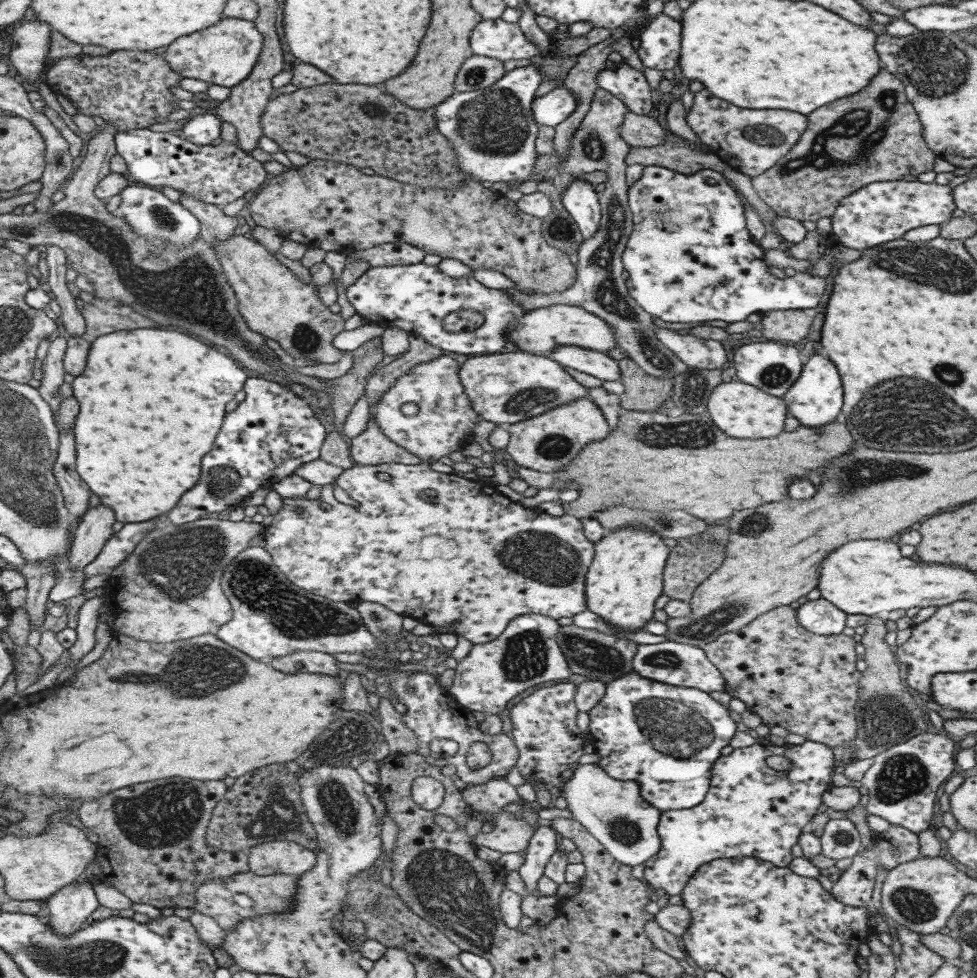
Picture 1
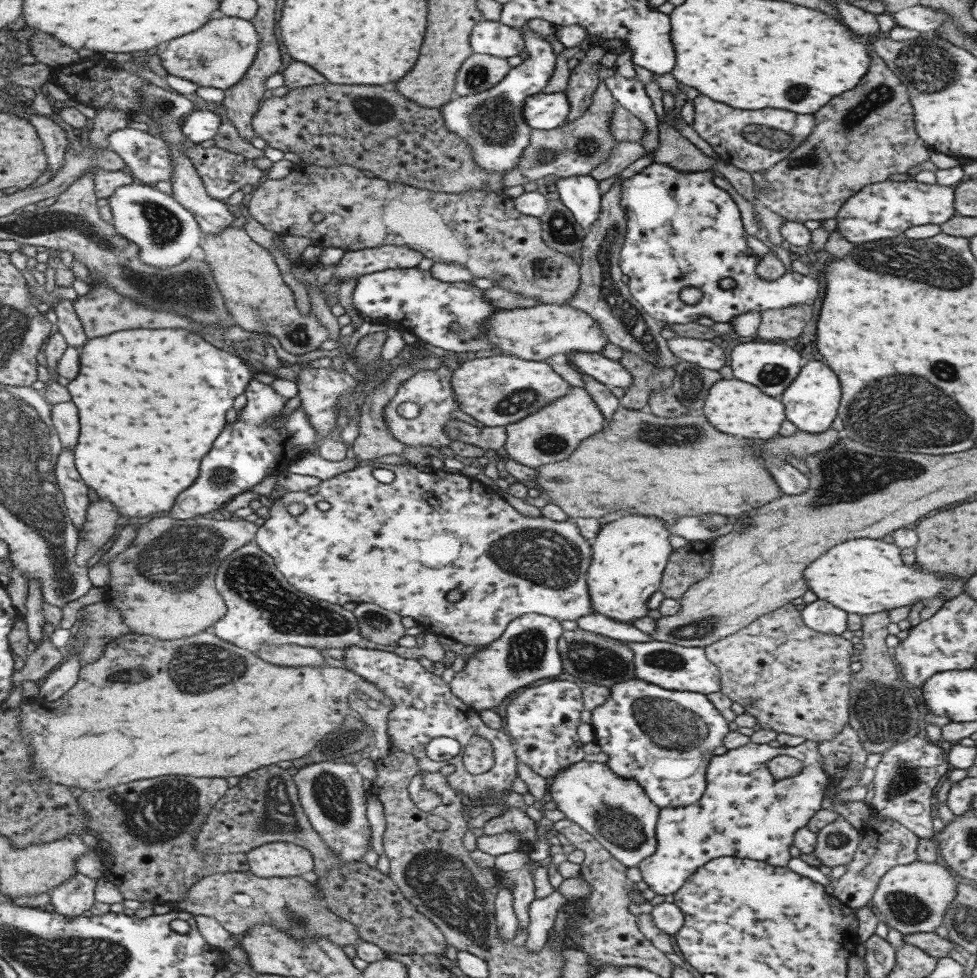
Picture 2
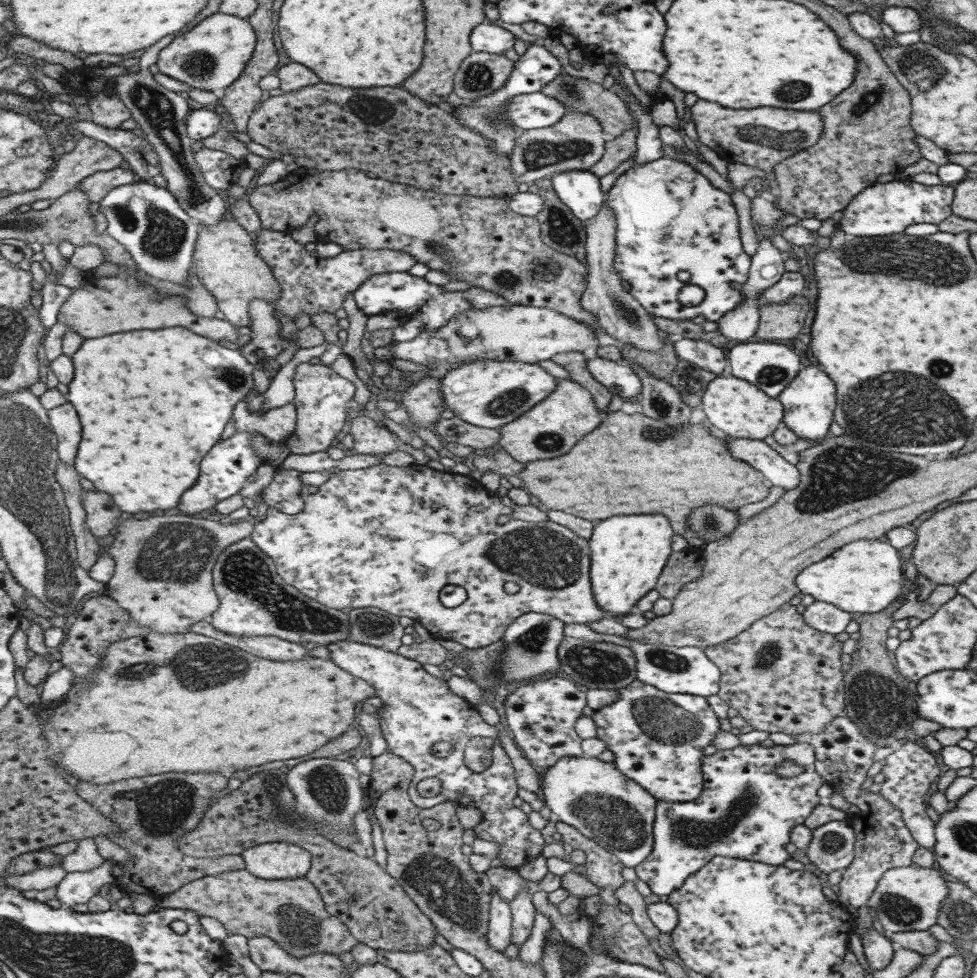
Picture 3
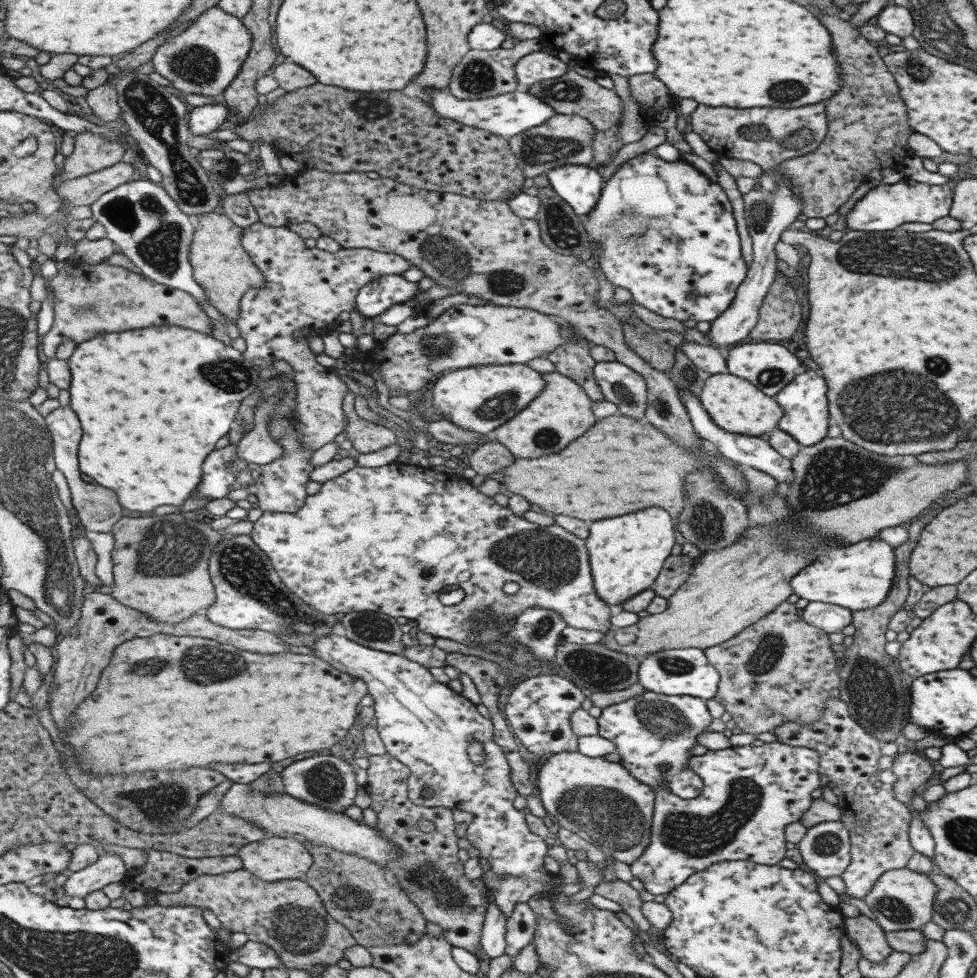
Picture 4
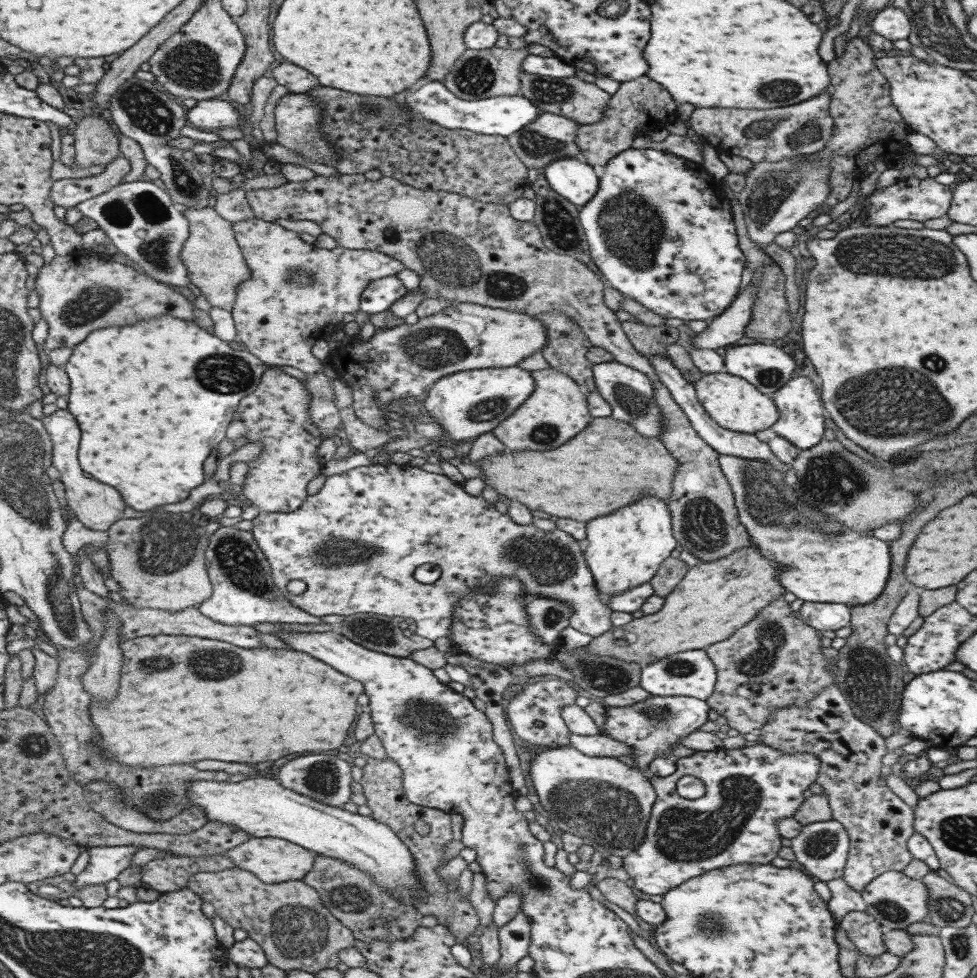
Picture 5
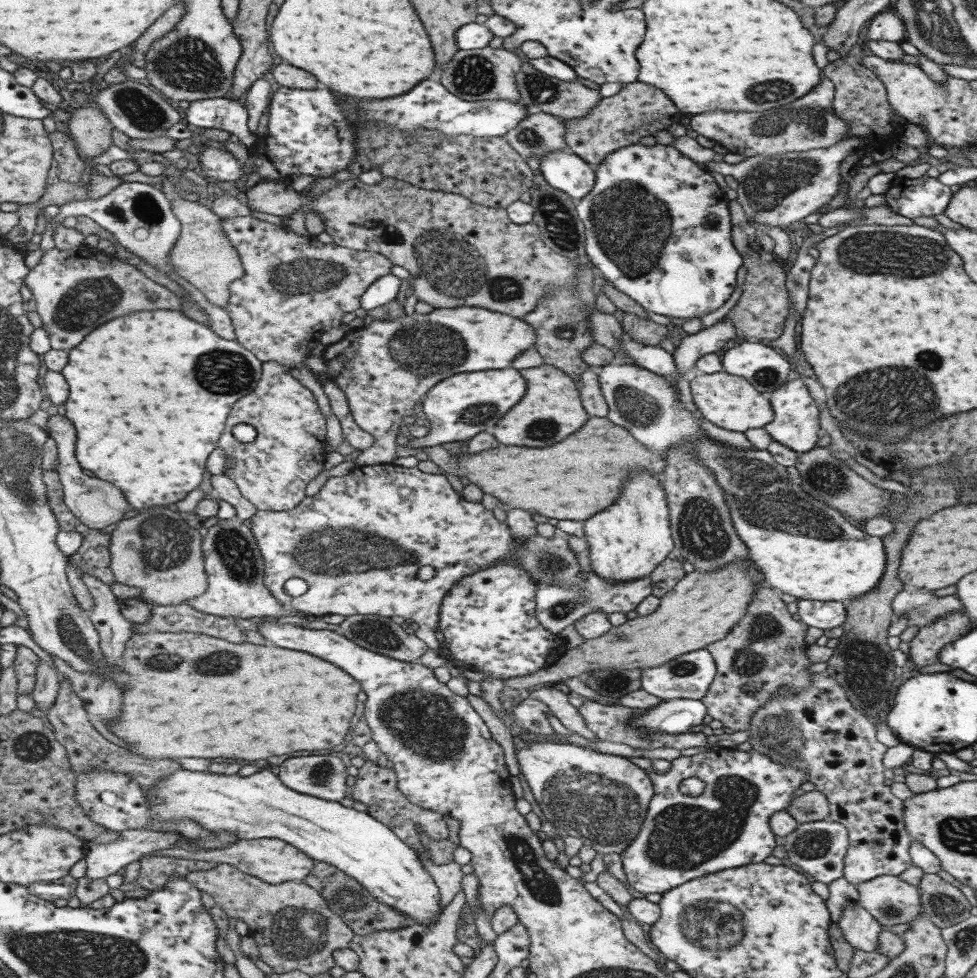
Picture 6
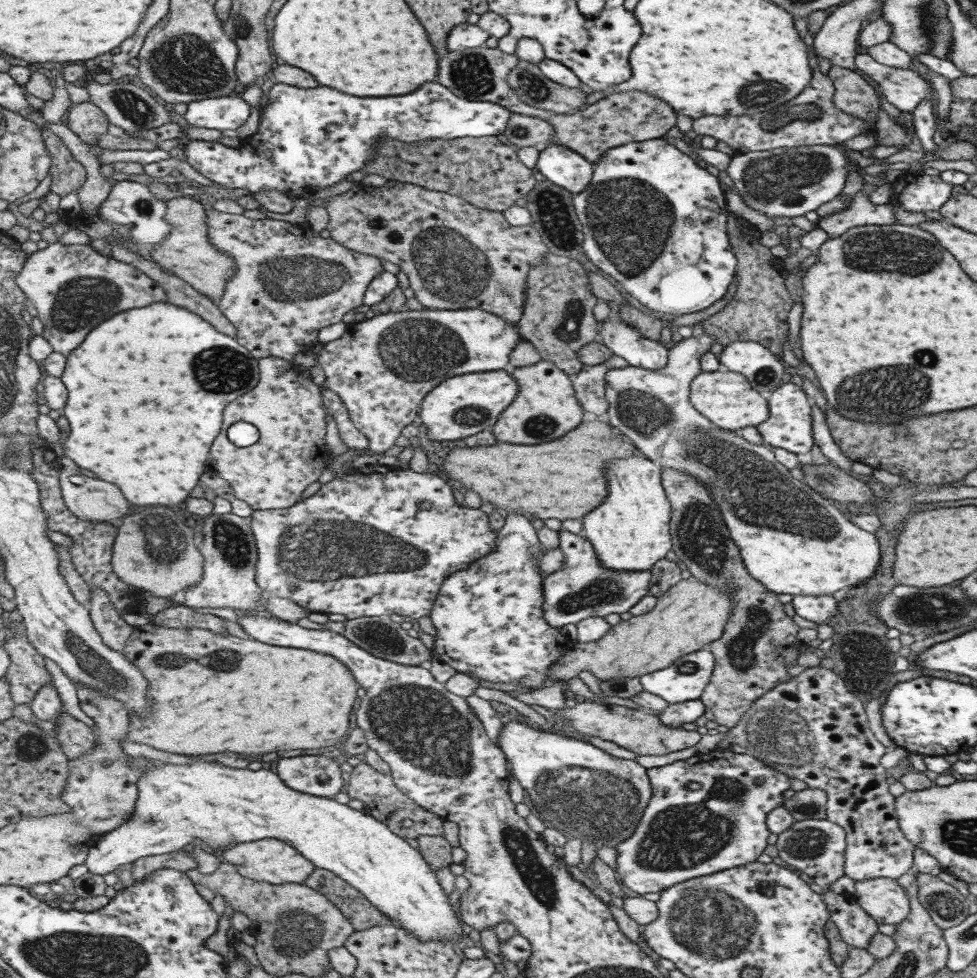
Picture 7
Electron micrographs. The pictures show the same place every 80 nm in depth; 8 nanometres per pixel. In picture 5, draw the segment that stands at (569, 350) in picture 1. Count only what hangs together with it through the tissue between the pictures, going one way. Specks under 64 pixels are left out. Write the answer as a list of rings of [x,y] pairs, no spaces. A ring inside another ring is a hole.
[[[603,362],[592,366],[594,388],[610,406],[610,417],[631,424],[645,438],[662,434],[662,416],[654,404],[654,388],[646,374],[618,362]]]

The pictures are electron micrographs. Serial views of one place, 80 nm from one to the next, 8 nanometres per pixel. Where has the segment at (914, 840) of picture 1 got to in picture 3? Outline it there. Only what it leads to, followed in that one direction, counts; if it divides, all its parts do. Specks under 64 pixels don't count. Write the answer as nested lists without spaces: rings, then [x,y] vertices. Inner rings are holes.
[[[845,715],[837,716],[835,720],[831,720],[821,733],[817,734],[797,734],[792,737],[795,743],[804,743],[811,745],[814,749],[814,768],[817,774],[821,776],[825,784],[829,784],[833,790],[841,792],[841,796],[857,807],[855,816],[847,820],[849,827],[855,833],[853,841],[853,858],[852,861],[843,870],[840,881],[838,882],[839,893],[836,894],[837,902],[850,904],[855,908],[859,908],[866,904],[868,896],[871,896],[877,881],[881,875],[889,868],[897,868],[909,866],[913,853],[918,844],[913,840],[911,834],[907,831],[903,824],[901,814],[889,802],[884,799],[883,795],[878,793],[870,793],[869,789],[864,789],[862,785],[865,783],[867,770],[873,761],[873,754],[876,750],[875,744],[871,744],[867,739],[861,737],[856,725],[853,724]]]

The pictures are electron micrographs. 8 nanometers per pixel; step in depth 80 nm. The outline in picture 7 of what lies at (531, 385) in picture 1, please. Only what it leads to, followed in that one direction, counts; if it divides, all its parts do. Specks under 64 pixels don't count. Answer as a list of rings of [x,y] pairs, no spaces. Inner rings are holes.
[[[503,369],[451,376],[442,380],[420,400],[419,422],[426,425],[431,441],[466,439],[482,430],[489,431],[494,420],[517,393],[514,378]]]

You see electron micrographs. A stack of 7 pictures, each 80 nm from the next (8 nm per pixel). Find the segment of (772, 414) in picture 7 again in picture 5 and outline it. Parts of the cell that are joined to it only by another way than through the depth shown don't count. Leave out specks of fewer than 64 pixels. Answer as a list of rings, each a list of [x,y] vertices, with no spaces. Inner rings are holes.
[[[800,375],[789,379],[781,388],[771,394],[771,400],[778,412],[777,420],[772,424],[771,430],[800,451],[815,446],[822,439],[821,435],[825,430],[823,427],[825,411],[819,405],[819,397],[815,395],[812,384],[806,377],[803,378]]]

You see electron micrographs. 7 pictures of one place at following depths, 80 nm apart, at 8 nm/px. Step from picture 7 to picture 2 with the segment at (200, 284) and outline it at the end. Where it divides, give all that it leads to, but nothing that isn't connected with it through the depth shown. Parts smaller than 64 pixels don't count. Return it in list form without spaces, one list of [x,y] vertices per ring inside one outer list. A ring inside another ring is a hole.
[[[227,226],[215,236],[203,236],[200,247],[211,279],[239,328],[273,336],[284,350],[294,355],[307,354],[328,340],[327,329],[315,321],[312,313],[301,315],[297,311],[292,292],[283,283],[270,252],[252,242],[242,228]]]

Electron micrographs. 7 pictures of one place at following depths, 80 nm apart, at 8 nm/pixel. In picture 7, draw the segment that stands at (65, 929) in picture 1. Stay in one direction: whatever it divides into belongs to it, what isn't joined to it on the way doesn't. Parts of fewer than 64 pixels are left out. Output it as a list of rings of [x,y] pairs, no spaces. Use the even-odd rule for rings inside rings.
[[[195,756],[187,766],[185,764],[157,764],[157,768],[146,768],[138,774],[137,780],[138,798],[135,802],[135,812],[133,816],[127,818],[125,824],[121,824],[117,830],[106,833],[100,836],[95,846],[92,846],[92,850],[88,854],[85,866],[87,871],[91,871],[96,875],[108,875],[109,873],[118,872],[120,869],[129,866],[129,864],[135,862],[137,859],[143,858],[155,858],[155,856],[167,856],[167,854],[173,855],[174,853],[181,852],[183,846],[191,844],[191,841],[197,842],[200,840],[203,843],[203,848],[208,851],[221,851],[230,845],[251,842],[261,839],[277,839],[286,842],[291,848],[294,848],[303,858],[306,858],[313,864],[314,868],[322,868],[332,872],[335,876],[344,880],[349,886],[352,886],[355,890],[358,890],[377,910],[384,914],[389,920],[392,920],[391,924],[402,928],[405,932],[413,935],[415,939],[421,942],[427,942],[428,940],[434,940],[435,942],[444,942],[448,940],[453,943],[454,940],[461,938],[461,924],[457,920],[455,911],[451,909],[451,903],[449,903],[445,891],[440,887],[436,874],[429,868],[429,865],[425,862],[425,859],[421,856],[421,853],[416,849],[413,849],[405,840],[400,836],[397,836],[387,828],[385,824],[375,820],[375,818],[368,816],[363,810],[357,810],[349,808],[346,804],[337,803],[334,799],[306,795],[302,792],[297,792],[288,786],[273,772],[269,770],[237,770],[237,768],[227,768],[227,766],[219,766],[215,762],[207,762],[207,760],[201,760],[201,756]]]

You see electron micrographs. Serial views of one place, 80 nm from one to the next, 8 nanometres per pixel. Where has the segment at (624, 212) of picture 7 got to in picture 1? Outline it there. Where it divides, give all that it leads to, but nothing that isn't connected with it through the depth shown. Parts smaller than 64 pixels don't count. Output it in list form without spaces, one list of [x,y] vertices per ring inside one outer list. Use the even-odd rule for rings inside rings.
[[[646,166],[642,170],[642,173],[639,175],[639,178],[637,180],[633,181],[633,184],[631,186],[627,187],[626,192],[626,198],[627,198],[627,206],[629,206],[629,211],[631,212],[631,221],[632,221],[632,232],[629,234],[628,240],[625,244],[625,247],[623,249],[622,255],[621,255],[621,263],[622,268],[627,272],[627,280],[625,280],[625,286],[628,292],[628,295],[638,304],[639,307],[641,307],[647,314],[650,314],[651,316],[655,316],[655,318],[659,318],[659,320],[663,320],[665,322],[681,322],[687,324],[687,322],[705,322],[707,320],[723,320],[723,322],[727,322],[727,324],[731,322],[739,322],[739,320],[745,320],[749,315],[755,314],[755,313],[764,313],[770,310],[785,310],[785,309],[804,309],[804,308],[816,308],[818,305],[817,302],[819,302],[819,298],[821,298],[821,294],[823,294],[823,286],[825,286],[824,278],[818,278],[817,276],[810,276],[808,274],[793,274],[790,278],[783,278],[782,280],[779,280],[779,278],[773,277],[773,275],[769,274],[768,270],[768,264],[764,261],[764,251],[761,249],[761,243],[756,243],[753,241],[753,238],[749,236],[748,231],[745,229],[745,216],[744,216],[744,208],[743,208],[743,200],[741,197],[737,194],[737,192],[734,190],[734,187],[731,186],[727,180],[724,178],[724,176],[713,169],[709,168],[703,168],[701,170],[698,170],[697,172],[694,172],[693,174],[681,174],[680,172],[673,172],[672,170],[669,170],[668,168],[663,168],[660,166]]]

